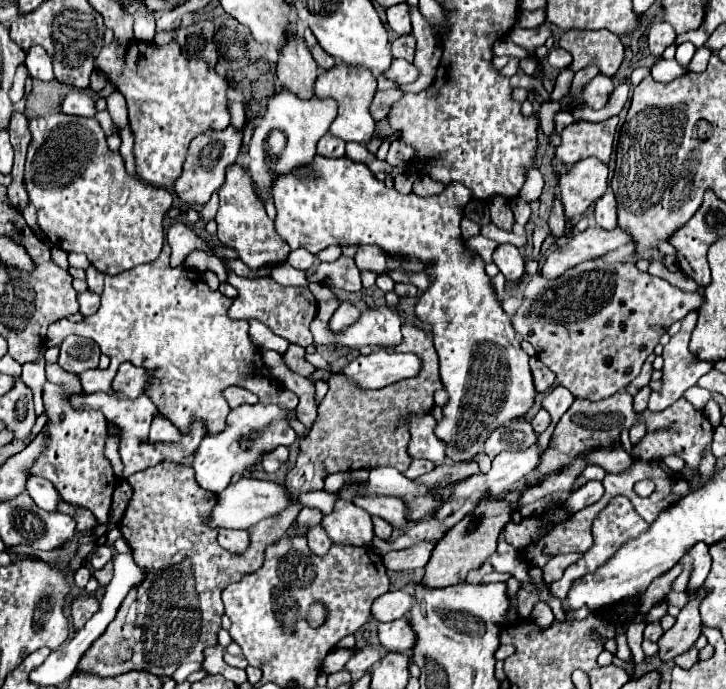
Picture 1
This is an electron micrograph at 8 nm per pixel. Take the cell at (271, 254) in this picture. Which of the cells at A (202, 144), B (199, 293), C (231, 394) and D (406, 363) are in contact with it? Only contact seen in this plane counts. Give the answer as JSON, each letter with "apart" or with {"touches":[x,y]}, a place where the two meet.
{"A":{"touches":[225,175]},"B":"apart","C":"apart","D":"apart"}

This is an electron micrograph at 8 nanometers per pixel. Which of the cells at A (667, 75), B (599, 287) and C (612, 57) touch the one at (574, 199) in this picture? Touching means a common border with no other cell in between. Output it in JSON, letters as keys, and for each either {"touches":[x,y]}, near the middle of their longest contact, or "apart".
{"A":"apart","B":"apart","C":"apart"}

